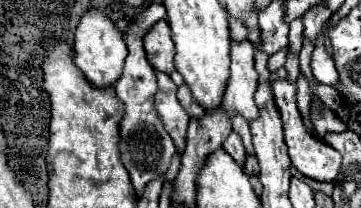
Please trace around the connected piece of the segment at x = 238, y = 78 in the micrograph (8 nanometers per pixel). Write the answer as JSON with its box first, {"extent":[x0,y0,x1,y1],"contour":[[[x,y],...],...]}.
{"extent":[223,40,257,120],"contour":[[[231,40],[231,76],[223,98],[223,108],[229,118],[237,112],[245,120],[255,118],[257,106],[253,94],[257,90],[257,74],[253,68],[253,50],[247,40]]]}

